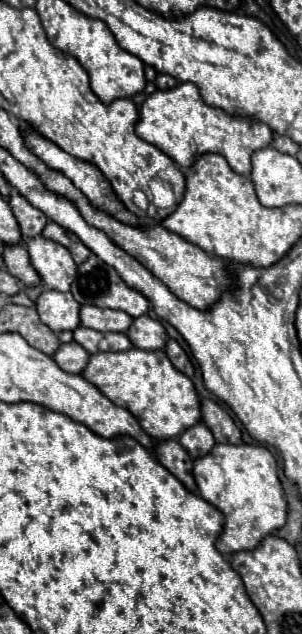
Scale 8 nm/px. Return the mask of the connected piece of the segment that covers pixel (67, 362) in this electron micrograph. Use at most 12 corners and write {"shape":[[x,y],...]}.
{"shape":[[77,342],[61,344],[53,360],[81,374],[89,354]]}

